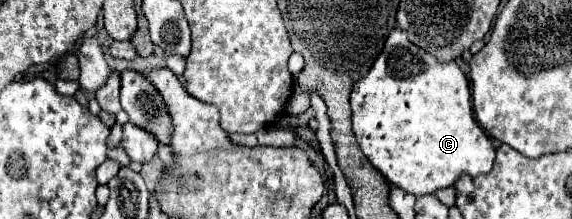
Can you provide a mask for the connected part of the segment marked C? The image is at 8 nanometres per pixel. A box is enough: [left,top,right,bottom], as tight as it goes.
[351,28,495,196]

